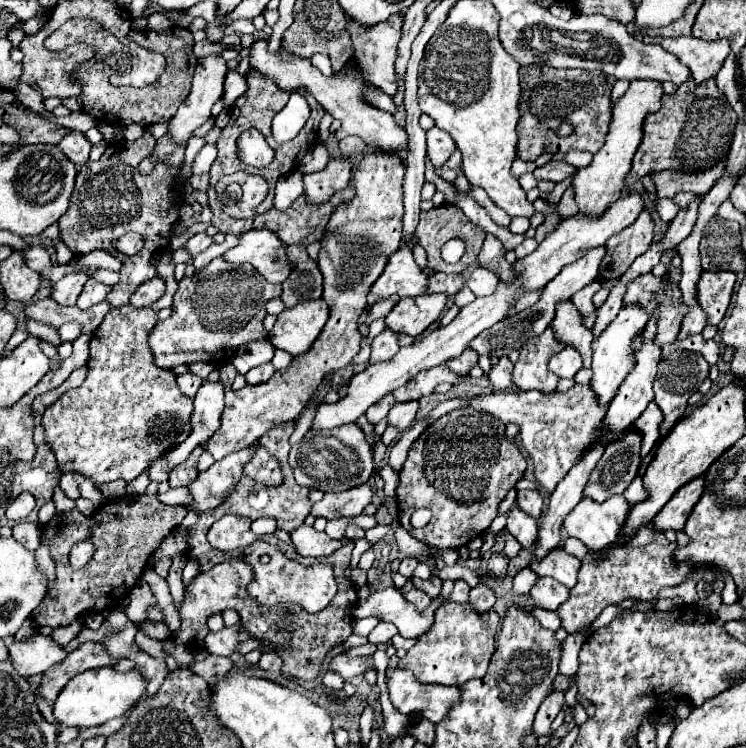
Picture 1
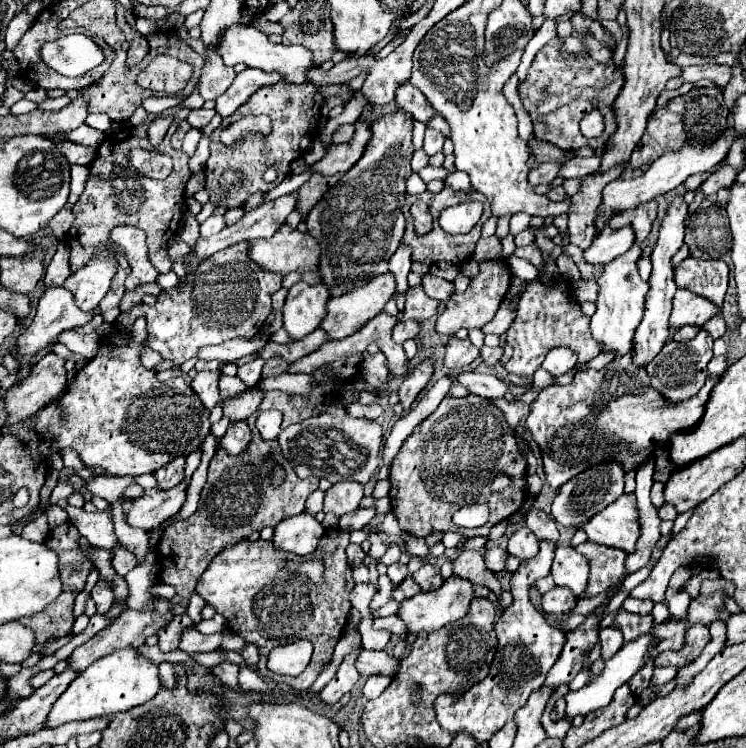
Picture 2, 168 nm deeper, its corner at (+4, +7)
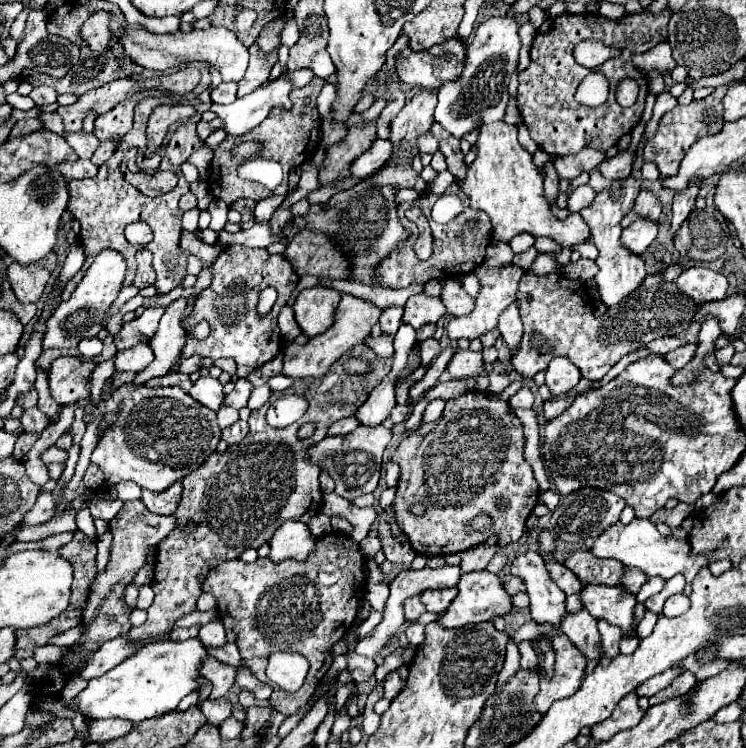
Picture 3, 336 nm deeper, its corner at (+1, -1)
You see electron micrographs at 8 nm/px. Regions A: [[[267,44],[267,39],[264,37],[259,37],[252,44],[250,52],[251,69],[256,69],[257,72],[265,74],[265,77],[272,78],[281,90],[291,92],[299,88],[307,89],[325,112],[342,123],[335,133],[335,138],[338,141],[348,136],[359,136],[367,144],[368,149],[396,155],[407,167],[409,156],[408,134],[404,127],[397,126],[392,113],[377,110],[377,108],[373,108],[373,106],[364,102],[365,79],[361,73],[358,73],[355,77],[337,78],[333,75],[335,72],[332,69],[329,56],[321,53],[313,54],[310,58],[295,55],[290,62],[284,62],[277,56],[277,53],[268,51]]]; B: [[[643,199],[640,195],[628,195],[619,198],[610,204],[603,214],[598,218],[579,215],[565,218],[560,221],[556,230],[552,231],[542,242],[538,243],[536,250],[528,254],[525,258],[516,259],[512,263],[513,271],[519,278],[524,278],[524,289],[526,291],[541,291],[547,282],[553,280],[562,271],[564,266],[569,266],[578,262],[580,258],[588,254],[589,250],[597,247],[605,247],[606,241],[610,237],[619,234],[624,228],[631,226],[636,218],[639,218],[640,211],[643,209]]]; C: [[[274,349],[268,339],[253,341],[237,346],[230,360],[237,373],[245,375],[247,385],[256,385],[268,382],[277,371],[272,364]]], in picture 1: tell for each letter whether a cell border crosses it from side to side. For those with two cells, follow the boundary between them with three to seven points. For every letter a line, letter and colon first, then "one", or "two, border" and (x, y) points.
A: two, border (309, 58), (326, 75), (332, 75)
B: one
C: two, border (271, 361), (256, 364), (244, 374)

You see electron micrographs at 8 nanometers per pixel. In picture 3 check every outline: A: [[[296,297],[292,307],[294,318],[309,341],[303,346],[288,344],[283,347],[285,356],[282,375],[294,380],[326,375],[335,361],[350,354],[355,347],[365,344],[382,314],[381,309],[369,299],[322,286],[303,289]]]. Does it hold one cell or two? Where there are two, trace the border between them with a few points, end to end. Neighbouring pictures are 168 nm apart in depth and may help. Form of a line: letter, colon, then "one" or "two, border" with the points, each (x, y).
A: two, border (340, 293), (332, 322), (325, 330), (309, 339)

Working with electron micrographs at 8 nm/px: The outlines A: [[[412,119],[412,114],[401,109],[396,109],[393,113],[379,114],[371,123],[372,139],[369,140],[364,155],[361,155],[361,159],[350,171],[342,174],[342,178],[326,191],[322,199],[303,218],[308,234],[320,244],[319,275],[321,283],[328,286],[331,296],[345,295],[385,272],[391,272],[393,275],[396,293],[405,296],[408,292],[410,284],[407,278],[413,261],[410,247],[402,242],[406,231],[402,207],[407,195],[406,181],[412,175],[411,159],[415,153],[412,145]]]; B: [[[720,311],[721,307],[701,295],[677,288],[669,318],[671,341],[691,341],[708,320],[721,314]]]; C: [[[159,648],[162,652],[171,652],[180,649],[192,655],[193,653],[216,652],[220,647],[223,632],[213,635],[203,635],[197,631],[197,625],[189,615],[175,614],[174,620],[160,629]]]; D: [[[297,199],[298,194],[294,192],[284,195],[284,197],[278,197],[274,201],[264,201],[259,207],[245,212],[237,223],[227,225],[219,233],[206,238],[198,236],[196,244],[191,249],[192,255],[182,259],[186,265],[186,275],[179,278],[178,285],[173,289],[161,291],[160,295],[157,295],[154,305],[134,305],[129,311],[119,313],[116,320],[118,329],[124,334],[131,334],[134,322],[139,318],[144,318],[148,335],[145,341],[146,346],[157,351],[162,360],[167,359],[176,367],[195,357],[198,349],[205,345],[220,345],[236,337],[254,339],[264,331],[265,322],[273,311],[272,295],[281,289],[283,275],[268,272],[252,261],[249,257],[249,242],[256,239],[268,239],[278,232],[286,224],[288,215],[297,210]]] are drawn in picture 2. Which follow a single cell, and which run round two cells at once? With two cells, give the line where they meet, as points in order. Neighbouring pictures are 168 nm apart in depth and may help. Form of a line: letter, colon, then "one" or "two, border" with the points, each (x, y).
A: two, border (401, 241), (389, 259), (389, 271)
B: two, border (701, 327), (694, 324), (684, 324), (671, 331)
C: two, border (196, 627), (189, 627), (181, 635), (177, 645), (178, 648)
D: two, border (249, 241), (239, 241), (216, 251), (205, 258), (180, 287), (176, 287)

